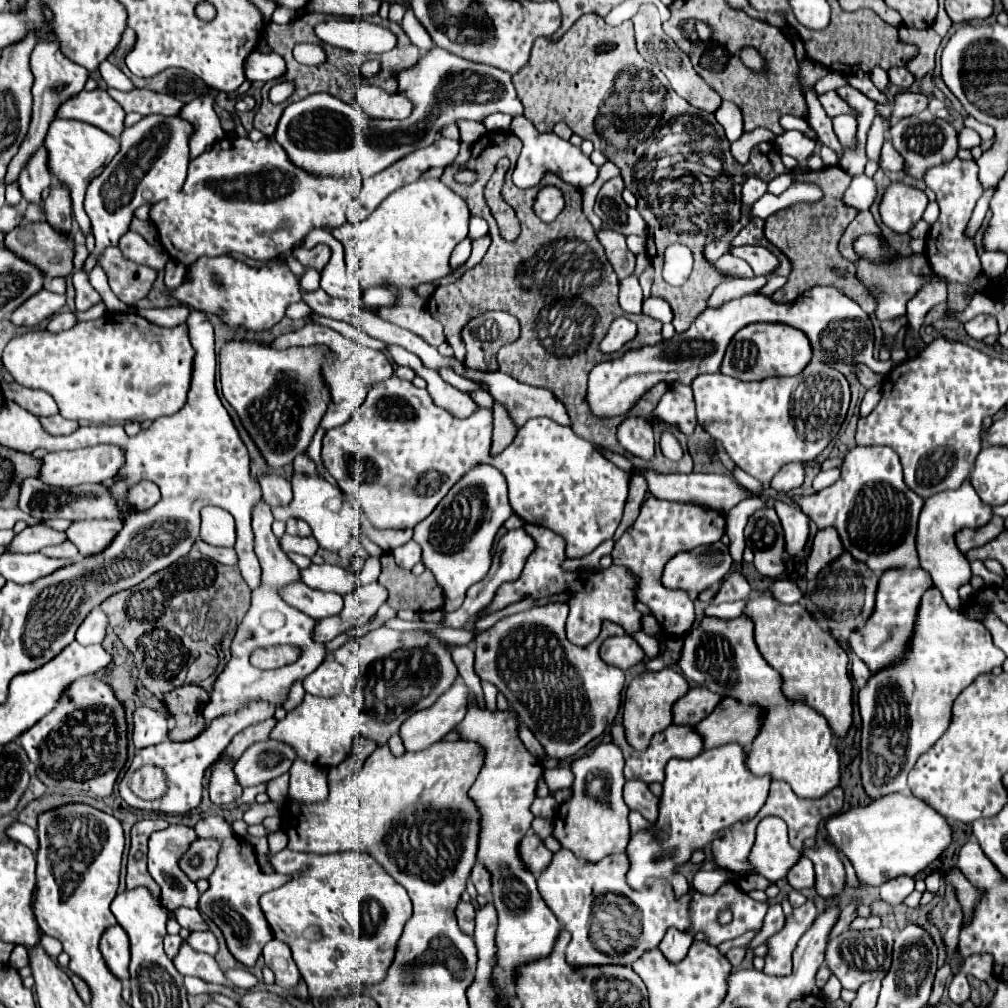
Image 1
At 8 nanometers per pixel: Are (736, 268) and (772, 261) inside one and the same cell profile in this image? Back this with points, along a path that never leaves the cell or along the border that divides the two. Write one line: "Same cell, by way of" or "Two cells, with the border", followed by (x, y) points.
Two cells, with the border (728, 254), (744, 259), (746, 262), (748, 262), (748, 264), (750, 264), (750, 266), (752, 267), (752, 270), (754, 271), (755, 277)

